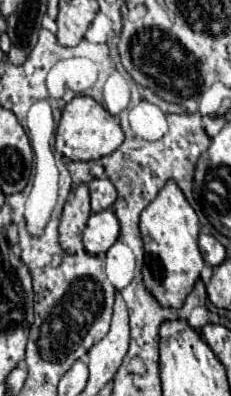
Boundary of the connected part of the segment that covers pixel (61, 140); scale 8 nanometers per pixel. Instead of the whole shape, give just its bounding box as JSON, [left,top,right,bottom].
[56,95,124,161]

